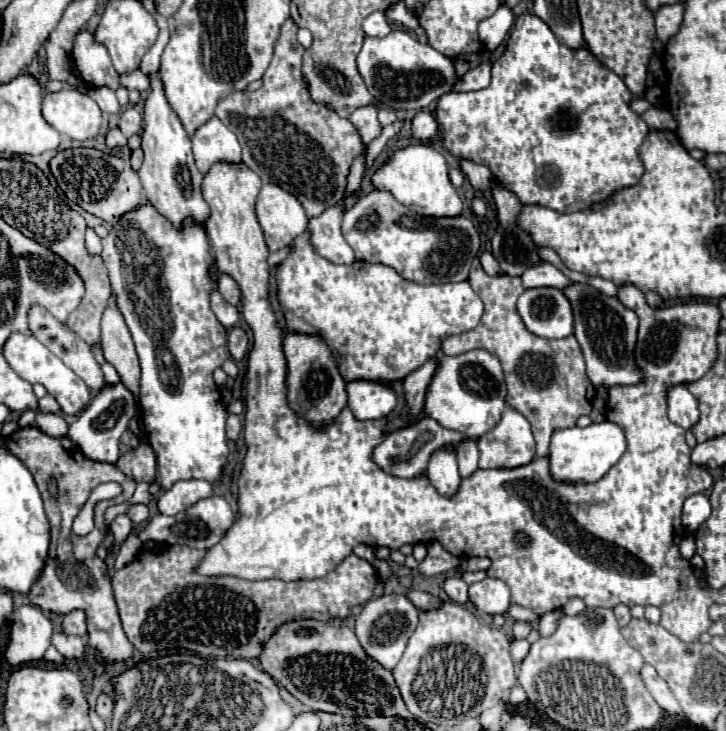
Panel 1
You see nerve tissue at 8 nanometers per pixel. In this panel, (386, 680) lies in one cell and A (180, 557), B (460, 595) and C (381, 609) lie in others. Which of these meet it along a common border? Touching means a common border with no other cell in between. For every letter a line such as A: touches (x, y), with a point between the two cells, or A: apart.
A: touches (282, 624)
B: apart
C: touches (365, 651)

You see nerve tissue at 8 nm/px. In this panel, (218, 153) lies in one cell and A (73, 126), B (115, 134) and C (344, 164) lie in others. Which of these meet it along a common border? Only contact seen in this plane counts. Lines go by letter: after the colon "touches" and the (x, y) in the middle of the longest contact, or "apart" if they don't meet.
A: apart
B: apart
C: touches (231, 132)

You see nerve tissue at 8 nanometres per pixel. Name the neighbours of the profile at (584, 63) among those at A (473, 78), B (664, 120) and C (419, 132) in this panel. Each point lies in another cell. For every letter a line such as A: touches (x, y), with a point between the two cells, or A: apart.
A: touches (480, 88)
B: touches (646, 122)
C: touches (437, 123)

